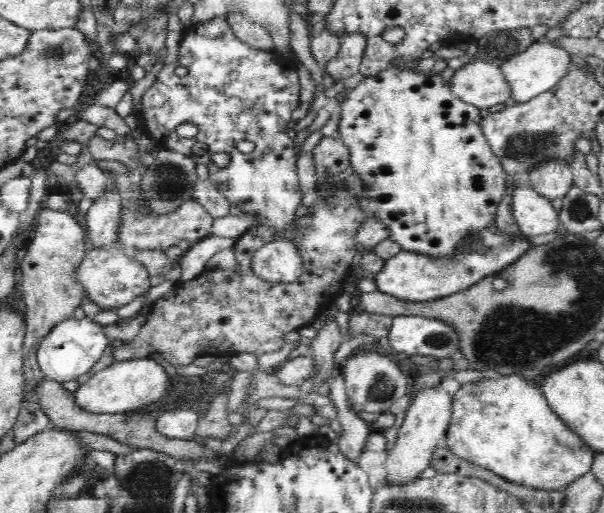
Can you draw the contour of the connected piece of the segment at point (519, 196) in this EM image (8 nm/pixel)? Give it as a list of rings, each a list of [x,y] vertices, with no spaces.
[[[525,180],[514,191],[512,206],[519,230],[529,236],[558,230],[561,219],[552,206],[551,198],[540,194]]]

